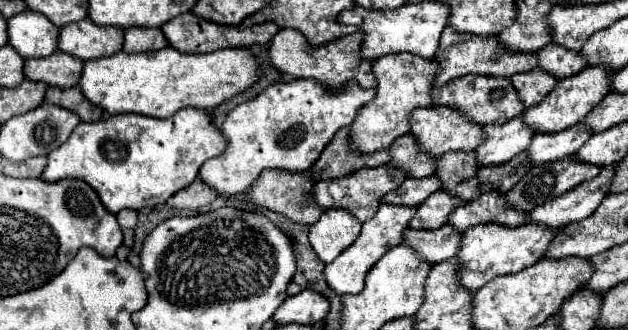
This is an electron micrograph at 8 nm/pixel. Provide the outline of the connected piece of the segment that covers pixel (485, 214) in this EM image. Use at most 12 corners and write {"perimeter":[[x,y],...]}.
{"perimeter":[[482,189],[454,209],[448,225],[466,231],[480,223],[518,227],[528,213],[506,205],[504,195]]}

